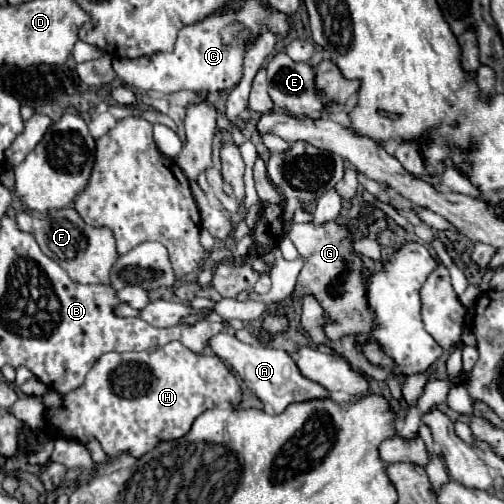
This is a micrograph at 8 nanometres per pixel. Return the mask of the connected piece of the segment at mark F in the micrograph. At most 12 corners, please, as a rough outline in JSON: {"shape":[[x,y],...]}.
{"shape":[[75,208],[33,232],[43,254],[79,284],[109,284],[119,258],[109,228]]}

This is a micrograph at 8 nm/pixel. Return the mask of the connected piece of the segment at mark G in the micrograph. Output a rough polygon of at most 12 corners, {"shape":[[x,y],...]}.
{"shape":[[293,224],[305,256],[295,296],[313,292],[335,324],[325,334],[369,332],[361,256],[335,224]]}

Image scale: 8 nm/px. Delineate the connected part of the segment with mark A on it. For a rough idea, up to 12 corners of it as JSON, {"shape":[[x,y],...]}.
{"shape":[[211,336],[247,388],[277,414],[327,398],[285,350]]}

